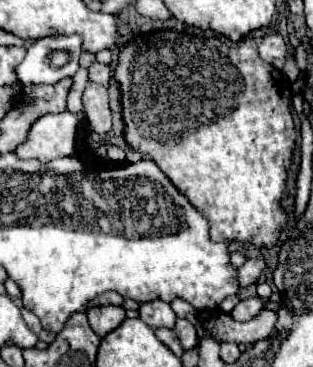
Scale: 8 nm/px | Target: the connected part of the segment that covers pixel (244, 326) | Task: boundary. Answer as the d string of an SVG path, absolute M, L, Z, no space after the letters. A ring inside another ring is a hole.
M262 310L256 318L252 318L248 322L236 322L230 314L220 312L216 326L212 330L212 336L218 342L254 344L258 340L268 338L274 322L276 322L276 312L272 312L272 310Z

